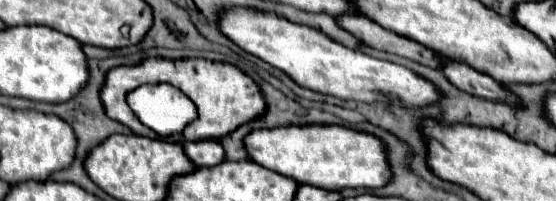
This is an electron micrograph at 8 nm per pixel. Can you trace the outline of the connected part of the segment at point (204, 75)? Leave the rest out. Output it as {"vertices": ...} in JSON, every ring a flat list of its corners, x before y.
{"vertices":[[148,57,138,65,120,65,108,71,104,89,100,89,100,97,104,101,104,113,108,113,108,117,112,117,114,121,120,121,122,125,130,127,132,133,136,135,144,135,150,139,158,139,158,133,144,133,144,131,152,131,146,125,142,125,138,121,138,117,130,111,130,107,126,105,126,93,140,87,140,85,156,85,156,83,170,83,176,85,186,97,190,97,196,105,196,111,200,113,200,117,196,117,196,121,192,121,192,125,188,125,188,129,184,129,184,133,178,133,178,137,174,137,174,141,202,141,202,139,218,139,228,135,230,131,234,131,236,127,240,127,242,123,252,121,254,117,262,115,266,109,266,101,262,97,260,87,248,77,244,75,238,67,230,65,230,63,214,63,214,61,206,61,206,59,162,59,162,57]]}

